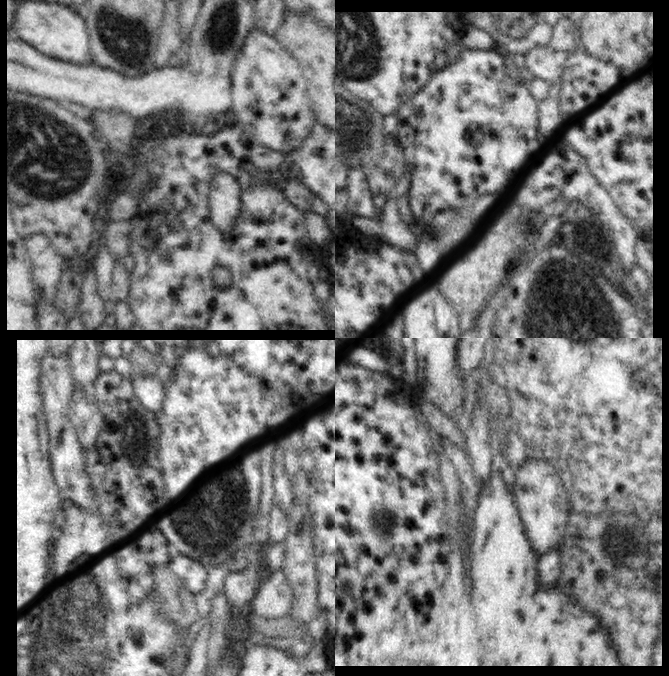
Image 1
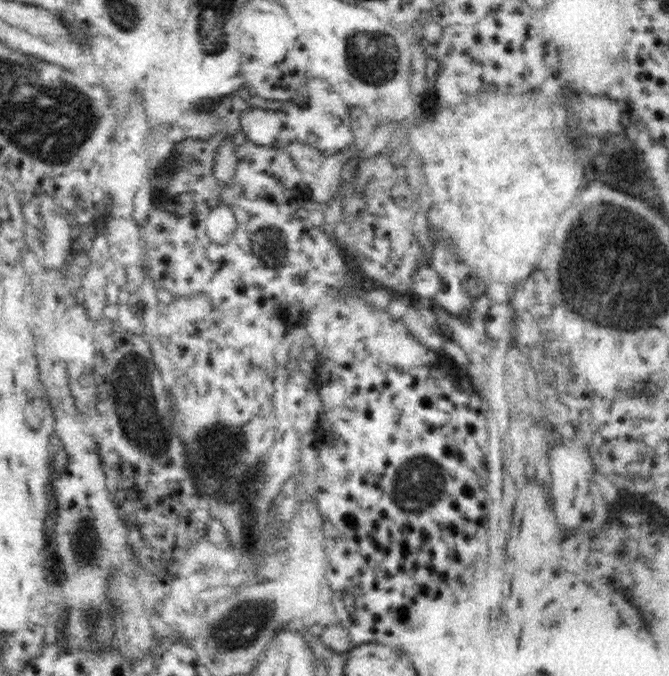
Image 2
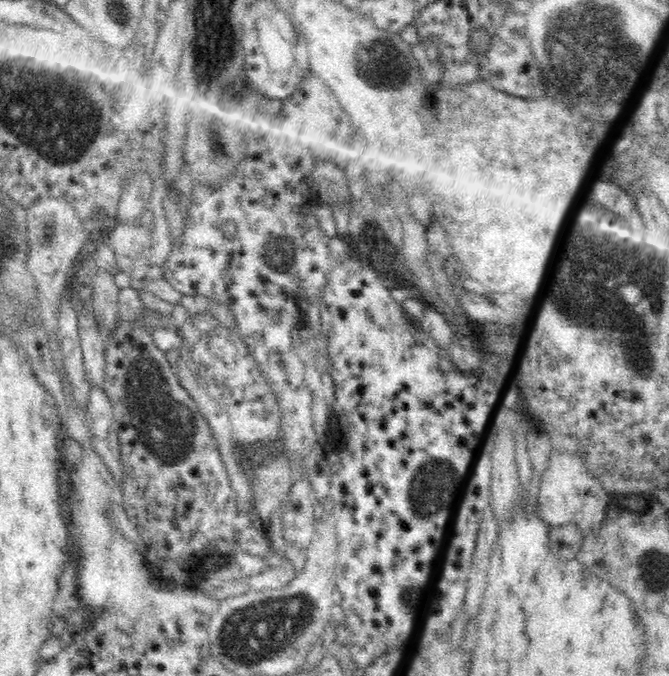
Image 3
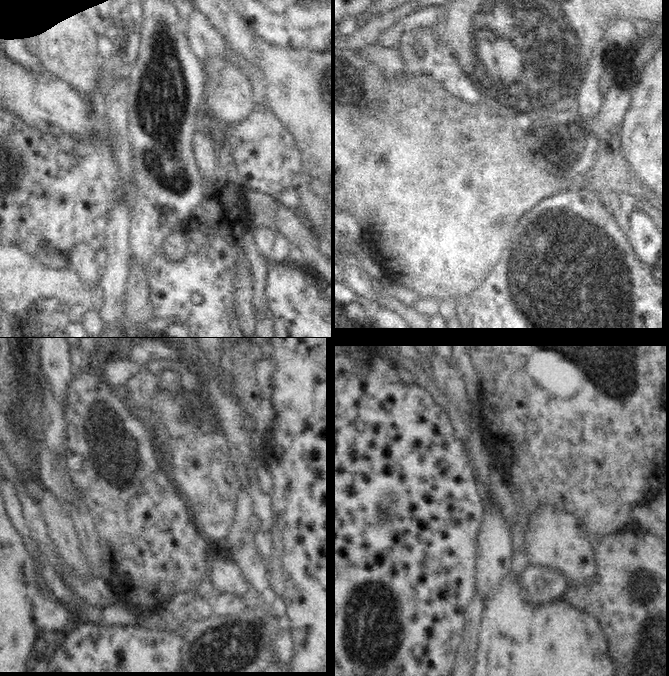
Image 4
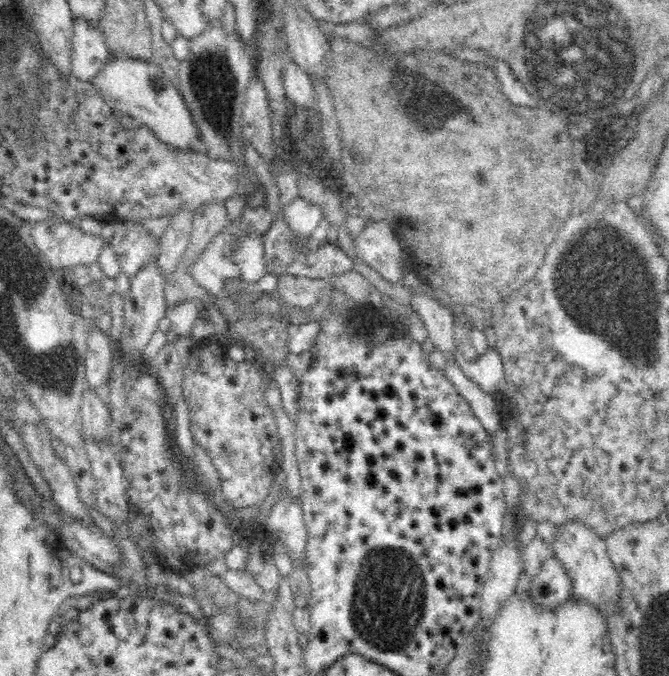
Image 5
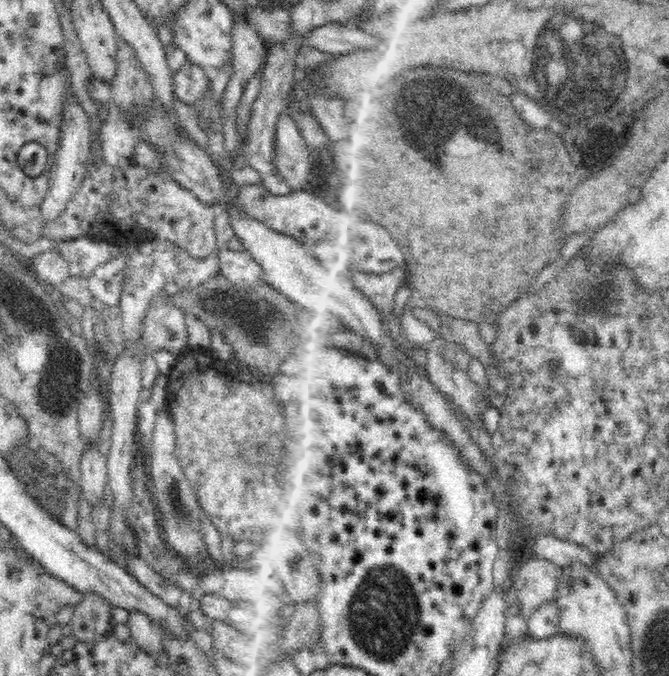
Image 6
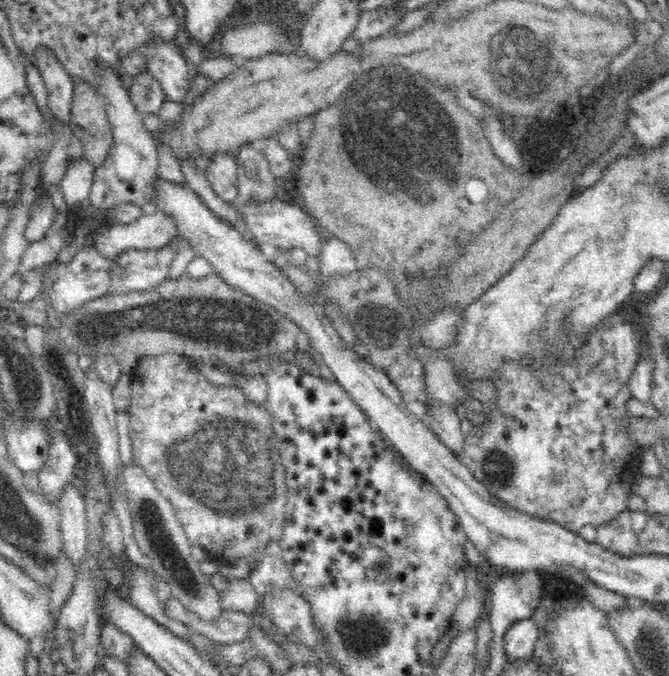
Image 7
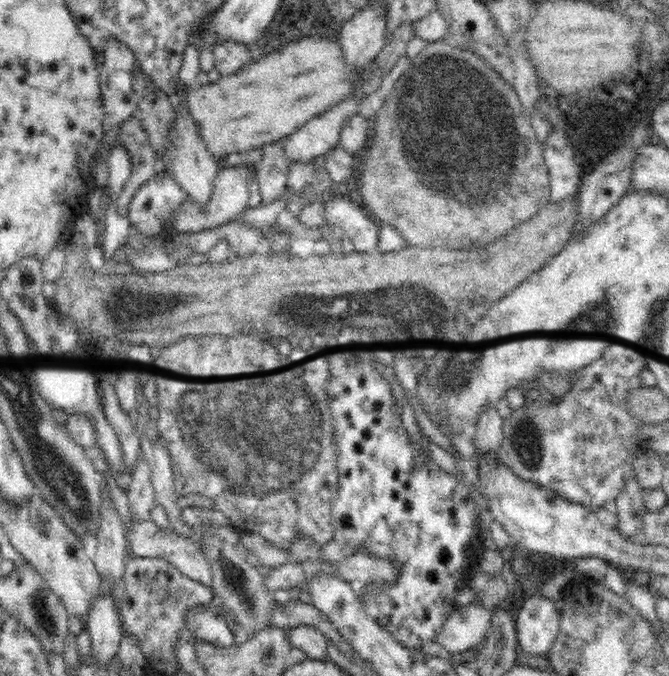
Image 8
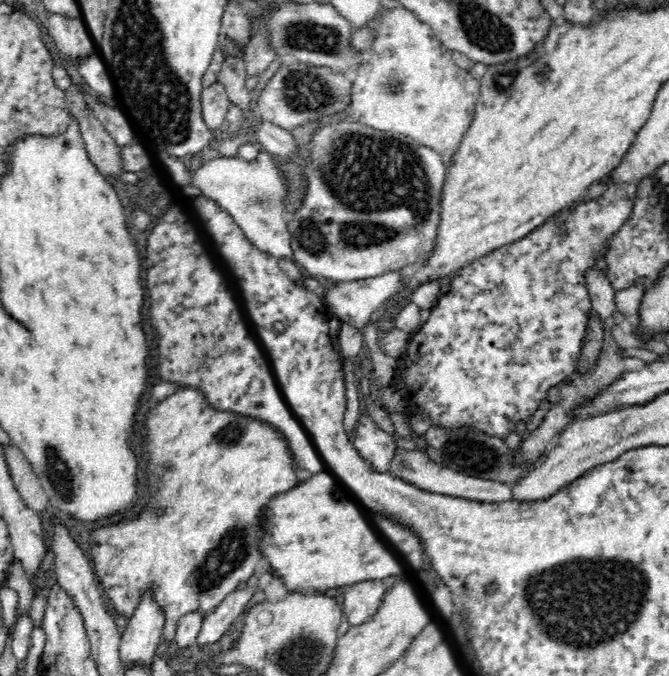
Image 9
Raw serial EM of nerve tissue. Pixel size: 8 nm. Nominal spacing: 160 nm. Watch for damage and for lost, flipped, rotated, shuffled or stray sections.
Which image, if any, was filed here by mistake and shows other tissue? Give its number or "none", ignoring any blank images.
9

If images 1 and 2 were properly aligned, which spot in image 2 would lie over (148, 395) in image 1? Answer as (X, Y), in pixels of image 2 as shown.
(138, 332)

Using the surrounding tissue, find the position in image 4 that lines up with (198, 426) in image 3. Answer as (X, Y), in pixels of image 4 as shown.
(149, 449)

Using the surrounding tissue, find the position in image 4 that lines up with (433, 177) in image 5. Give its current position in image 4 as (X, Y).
(386, 186)

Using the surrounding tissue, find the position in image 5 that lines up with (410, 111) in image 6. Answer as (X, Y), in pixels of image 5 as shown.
(408, 101)

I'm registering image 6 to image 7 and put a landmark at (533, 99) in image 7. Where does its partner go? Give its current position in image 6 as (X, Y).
(587, 98)

